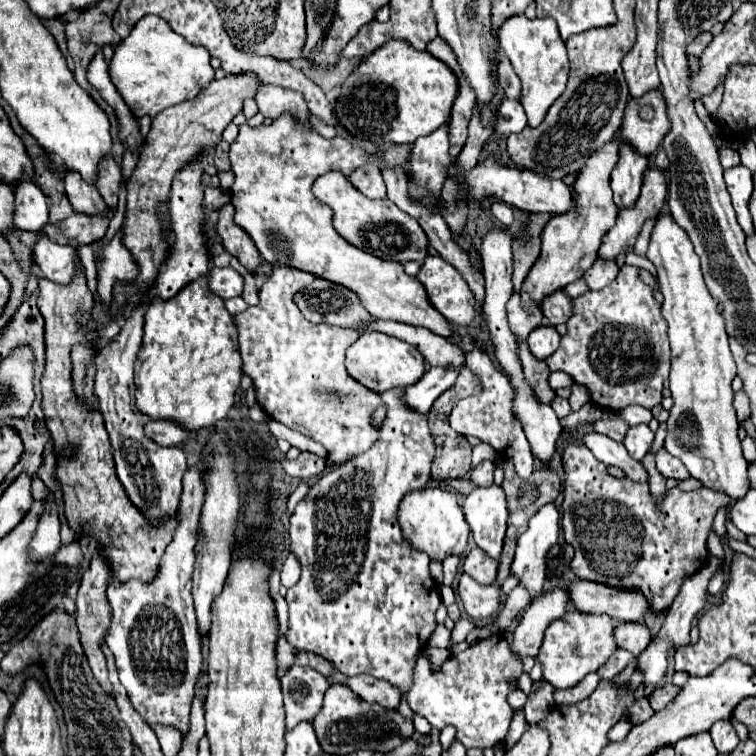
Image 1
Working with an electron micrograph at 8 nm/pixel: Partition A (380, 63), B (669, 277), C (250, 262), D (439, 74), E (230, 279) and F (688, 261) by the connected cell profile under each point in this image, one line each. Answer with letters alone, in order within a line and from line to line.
A D
B F
C
E

